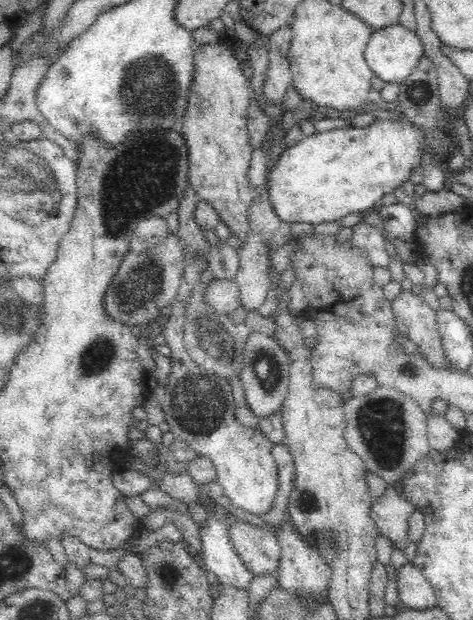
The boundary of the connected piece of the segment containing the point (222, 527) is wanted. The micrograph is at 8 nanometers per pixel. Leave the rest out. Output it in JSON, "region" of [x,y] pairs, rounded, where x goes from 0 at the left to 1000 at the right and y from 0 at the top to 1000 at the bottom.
{"region":[[[452,829],[421,852],[427,900],[436,918],[457,926],[469,944],[520,950],[535,926],[520,916],[493,881],[484,863],[484,842]]]}

